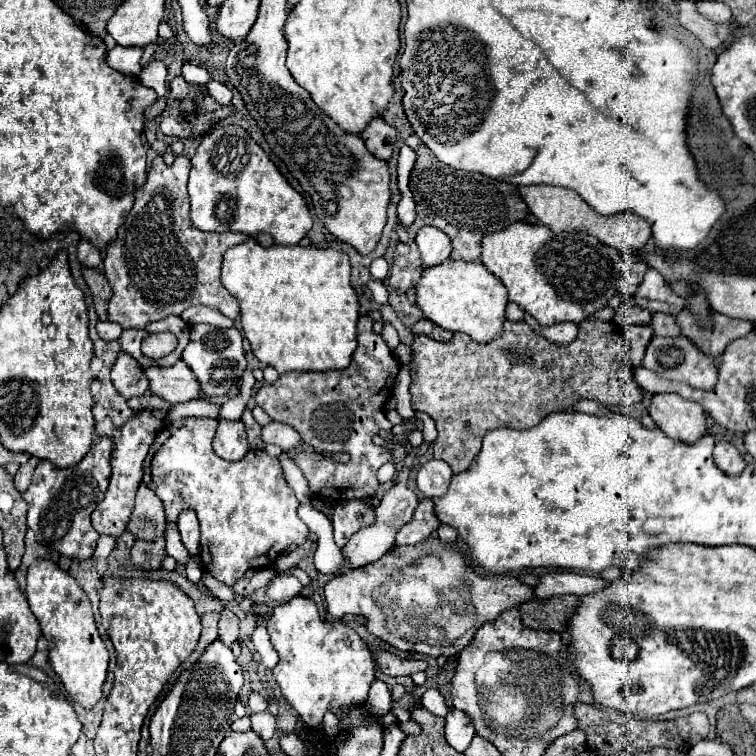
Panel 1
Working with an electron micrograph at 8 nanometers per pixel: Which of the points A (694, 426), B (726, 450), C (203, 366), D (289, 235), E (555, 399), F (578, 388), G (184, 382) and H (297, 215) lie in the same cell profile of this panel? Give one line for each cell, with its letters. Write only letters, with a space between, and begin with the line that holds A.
A
B
C
D H
E F
G

